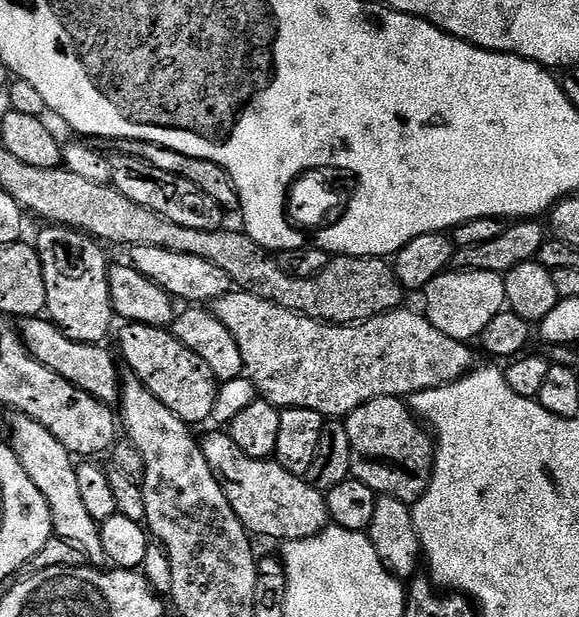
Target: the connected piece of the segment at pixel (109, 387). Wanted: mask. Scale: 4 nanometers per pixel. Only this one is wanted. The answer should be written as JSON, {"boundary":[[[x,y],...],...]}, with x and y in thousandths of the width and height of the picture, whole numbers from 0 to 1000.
{"boundary":[[[83,512],[47,514],[35,522],[33,538],[36,553],[48,566],[50,574],[74,595],[95,601],[95,608],[109,608],[116,621],[150,634],[164,647],[171,647],[180,656],[200,658],[209,647],[209,605],[202,592],[206,585],[181,567],[180,558],[159,559],[157,556],[136,556],[130,549],[116,549],[109,536],[85,519]]]}

